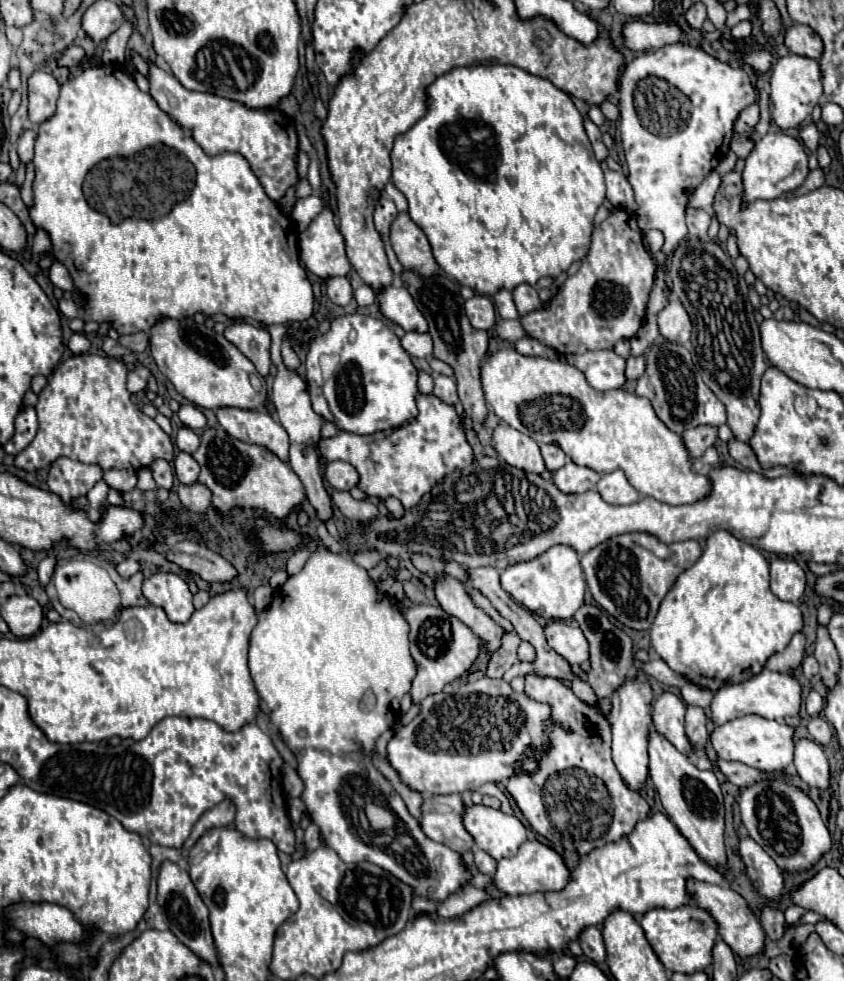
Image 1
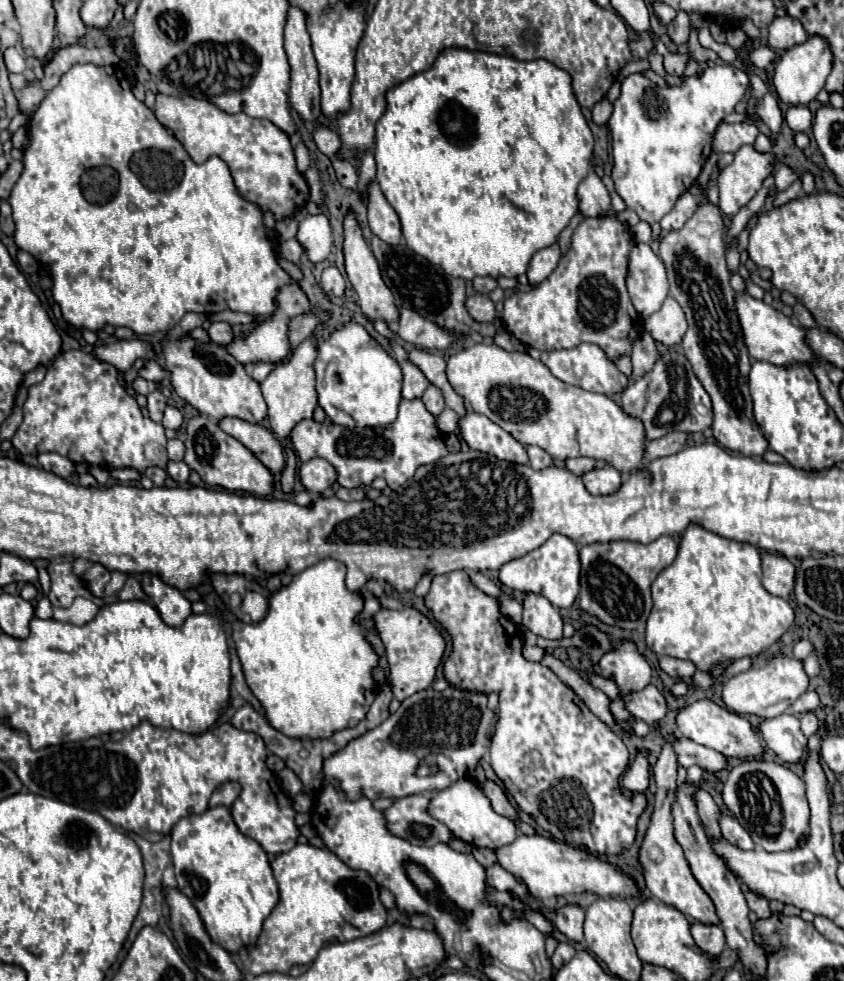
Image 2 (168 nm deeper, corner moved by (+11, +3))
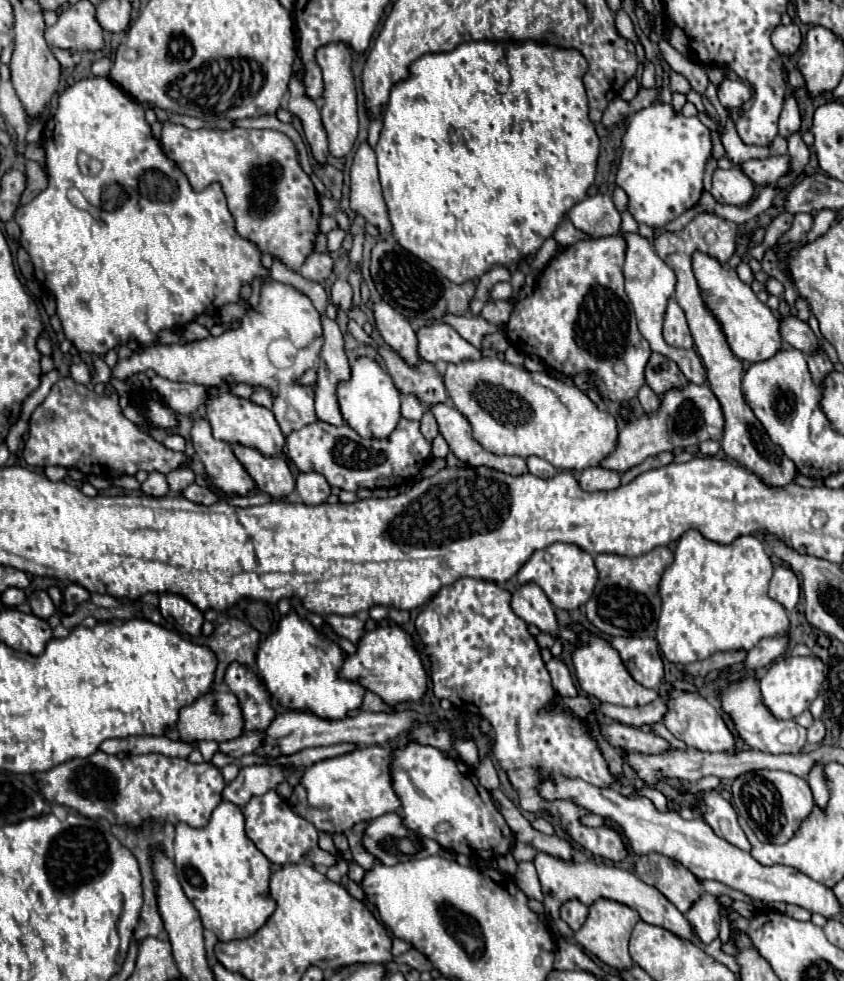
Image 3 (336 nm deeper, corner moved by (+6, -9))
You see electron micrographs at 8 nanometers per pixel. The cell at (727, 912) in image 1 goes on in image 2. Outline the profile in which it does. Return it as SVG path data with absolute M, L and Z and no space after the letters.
M664 744L662 752L660 752L660 758L654 764L654 770L652 770L654 782L656 782L656 802L654 802L654 812L652 812L650 826L648 826L646 836L642 840L642 846L640 846L638 860L642 864L646 886L658 902L662 902L666 906L674 906L676 910L686 914L690 920L704 922L704 924L718 924L714 904L712 904L710 896L700 888L696 878L692 876L690 866L684 858L682 846L676 842L676 836L674 836L672 800L676 798L676 786L678 786L676 784L676 772L678 772L676 754L674 754L670 744Z

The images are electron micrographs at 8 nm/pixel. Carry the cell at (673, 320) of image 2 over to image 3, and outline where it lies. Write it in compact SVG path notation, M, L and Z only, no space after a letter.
M673 298L669 300L669 306L667 306L667 312L665 312L663 338L669 346L693 348L693 338L691 338L691 332L689 332L689 326L687 326L687 316Z

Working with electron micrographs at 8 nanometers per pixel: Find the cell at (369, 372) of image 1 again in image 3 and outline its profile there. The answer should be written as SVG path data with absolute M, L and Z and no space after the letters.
M369 356L357 358L351 364L351 378L337 384L337 404L339 404L339 410L341 410L341 414L345 418L345 422L353 424L353 428L363 438L385 438L385 436L389 436L395 430L395 426L397 426L397 422L401 418L401 392L397 390L393 378L375 360L371 360Z

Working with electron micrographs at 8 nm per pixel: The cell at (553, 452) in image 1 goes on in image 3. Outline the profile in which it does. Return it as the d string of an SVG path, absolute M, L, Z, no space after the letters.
M529 456L527 458L527 466L529 466L529 472L537 478L553 478L555 476L555 468L545 460L545 458L539 458L539 456Z

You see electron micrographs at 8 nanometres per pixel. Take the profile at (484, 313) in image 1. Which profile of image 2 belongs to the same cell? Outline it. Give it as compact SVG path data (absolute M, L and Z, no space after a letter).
M474 294L466 300L466 308L476 322L492 322L494 320L494 302L486 294Z

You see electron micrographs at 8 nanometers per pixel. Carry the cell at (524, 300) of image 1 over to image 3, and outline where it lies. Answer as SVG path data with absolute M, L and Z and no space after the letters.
M499 282L491 290L491 298L493 300L507 300L509 296L511 296L511 284L509 282Z

